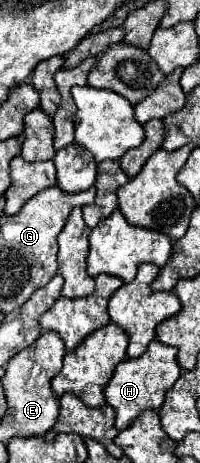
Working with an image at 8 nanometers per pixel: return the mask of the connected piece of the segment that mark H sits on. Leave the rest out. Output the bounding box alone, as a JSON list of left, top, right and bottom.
[104,340,180,430]

